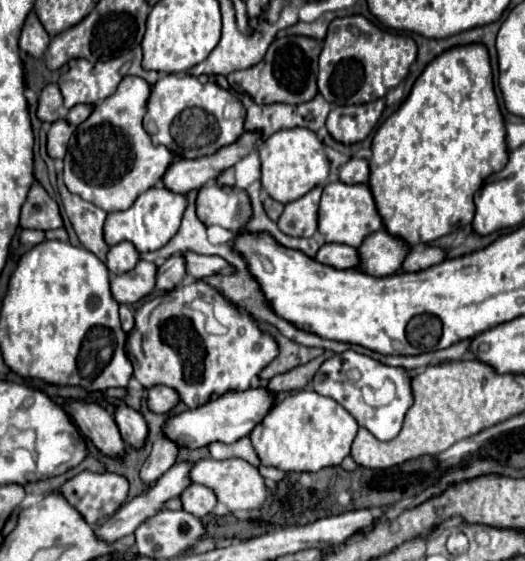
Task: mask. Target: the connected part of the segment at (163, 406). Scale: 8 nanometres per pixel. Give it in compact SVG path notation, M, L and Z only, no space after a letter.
M156 385L148 389L148 407L154 413L168 413L180 403L180 395L166 385Z

